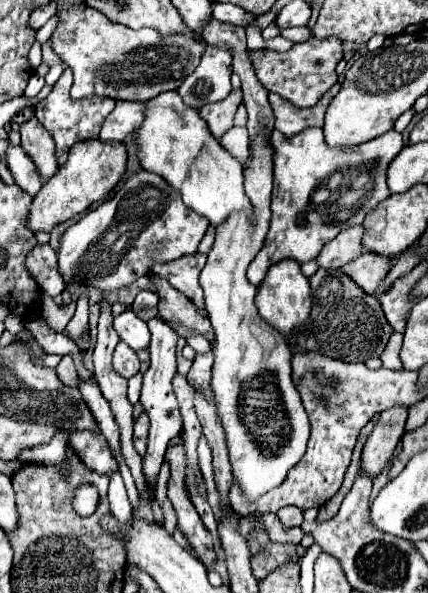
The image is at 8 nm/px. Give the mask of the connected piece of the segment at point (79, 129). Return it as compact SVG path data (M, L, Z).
M65 70L63 76L57 80L57 84L53 86L51 94L41 100L35 106L35 116L41 120L41 124L51 132L53 140L55 140L55 156L57 156L57 164L63 166L67 160L67 152L75 142L87 140L87 138L97 138L97 130L101 128L101 122L107 118L107 114L115 108L115 100L113 98L105 98L105 96L89 96L89 98L81 98L81 100L73 100L69 96L69 88L71 88L73 76L71 70Z

